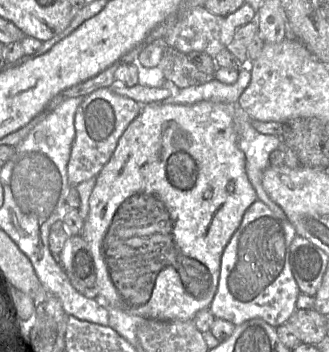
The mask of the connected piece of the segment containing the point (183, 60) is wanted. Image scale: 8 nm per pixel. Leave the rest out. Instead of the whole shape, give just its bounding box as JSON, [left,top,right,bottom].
[158,47,215,88]

